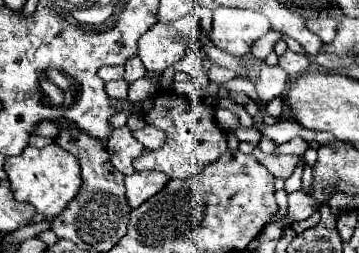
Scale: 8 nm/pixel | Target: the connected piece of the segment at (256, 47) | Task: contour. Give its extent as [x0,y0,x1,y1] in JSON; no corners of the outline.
[252,31,280,59]

